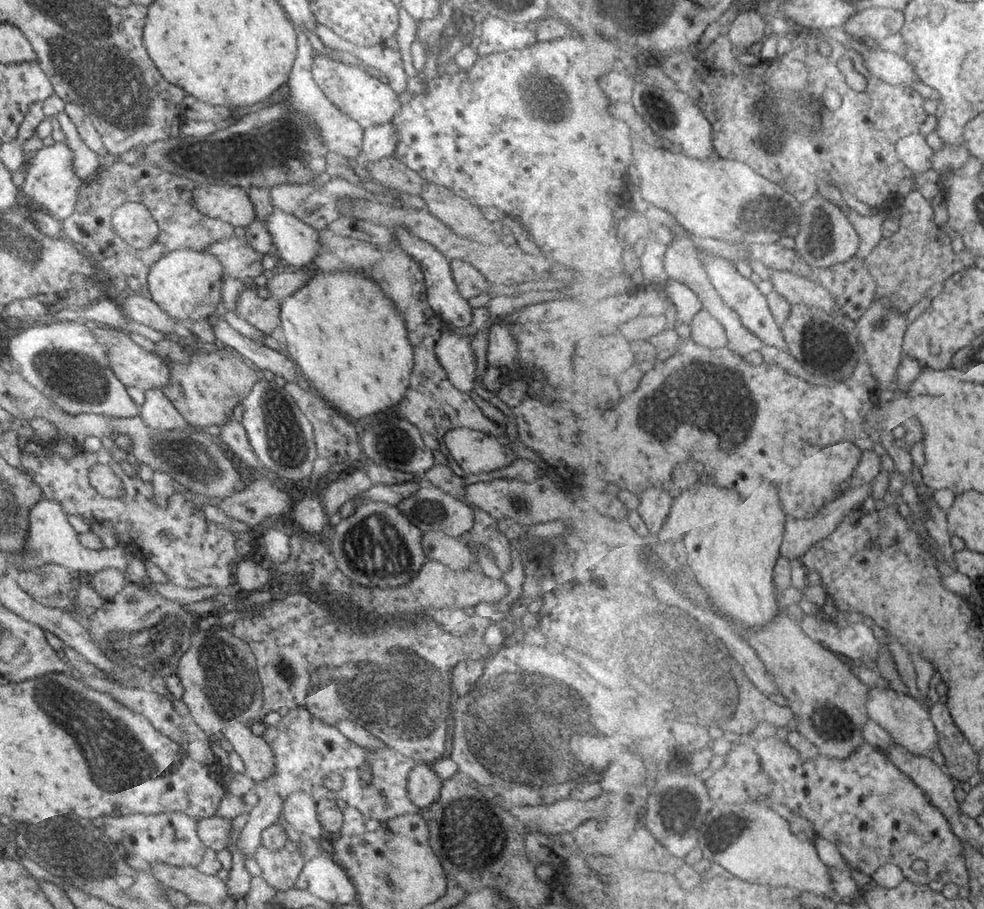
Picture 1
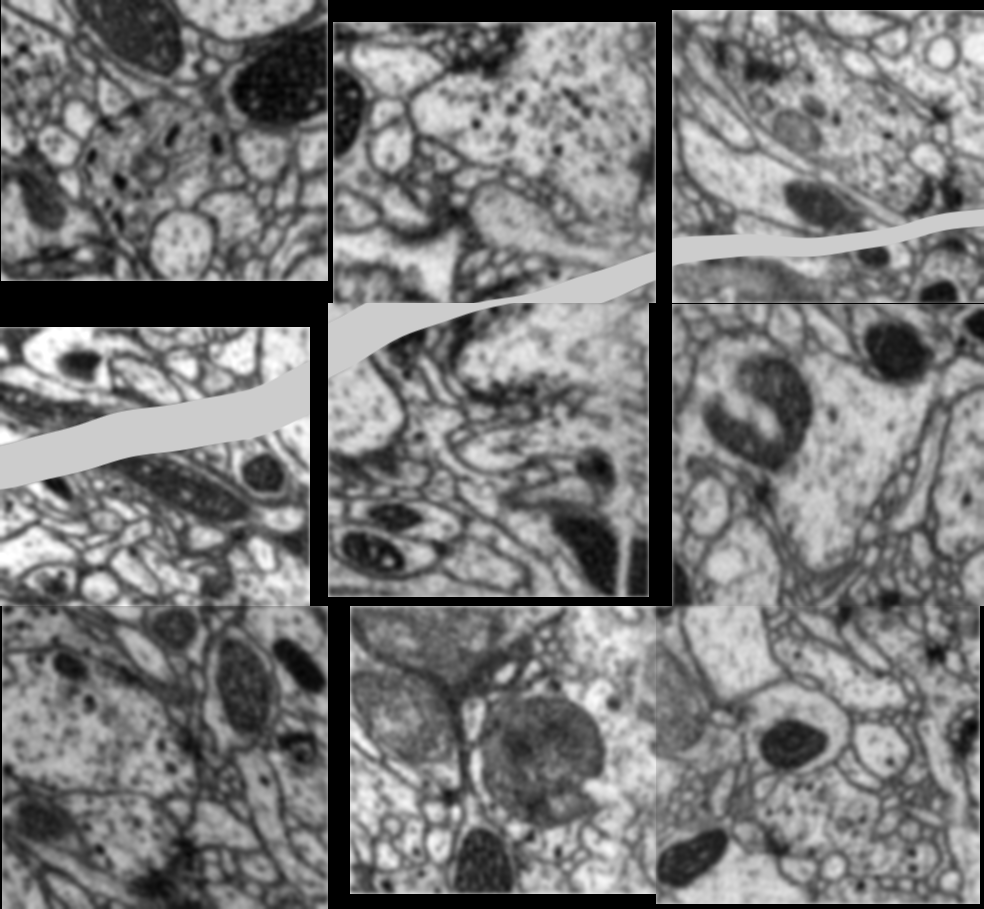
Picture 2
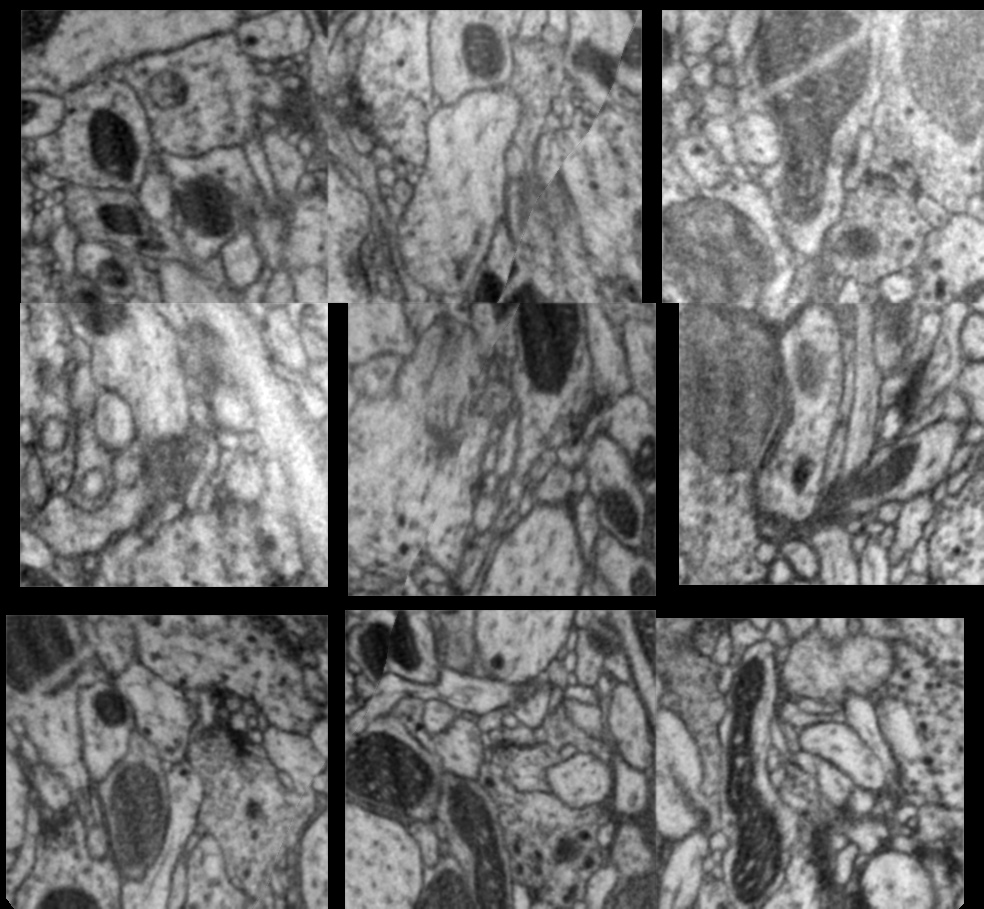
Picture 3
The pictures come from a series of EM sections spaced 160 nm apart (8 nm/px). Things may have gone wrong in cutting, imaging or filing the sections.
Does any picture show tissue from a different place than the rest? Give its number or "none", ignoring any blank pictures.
none

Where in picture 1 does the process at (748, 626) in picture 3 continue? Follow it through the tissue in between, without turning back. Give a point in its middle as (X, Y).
(193, 553)

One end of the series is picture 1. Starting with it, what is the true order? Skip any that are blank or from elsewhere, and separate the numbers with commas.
1, 2, 3

